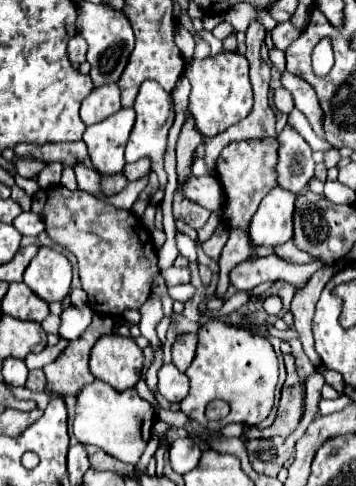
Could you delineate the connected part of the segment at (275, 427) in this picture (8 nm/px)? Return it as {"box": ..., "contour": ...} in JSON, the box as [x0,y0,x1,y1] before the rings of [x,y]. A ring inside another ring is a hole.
{"box":[270,354,306,438],"contour":[[[284,354],[284,364],[288,370],[288,376],[286,376],[286,382],[282,386],[280,400],[276,404],[276,420],[270,426],[270,432],[278,434],[282,438],[286,438],[290,432],[294,432],[298,428],[298,424],[304,416],[304,410],[306,410],[302,384],[300,384],[300,376],[296,372],[294,356]]]}

